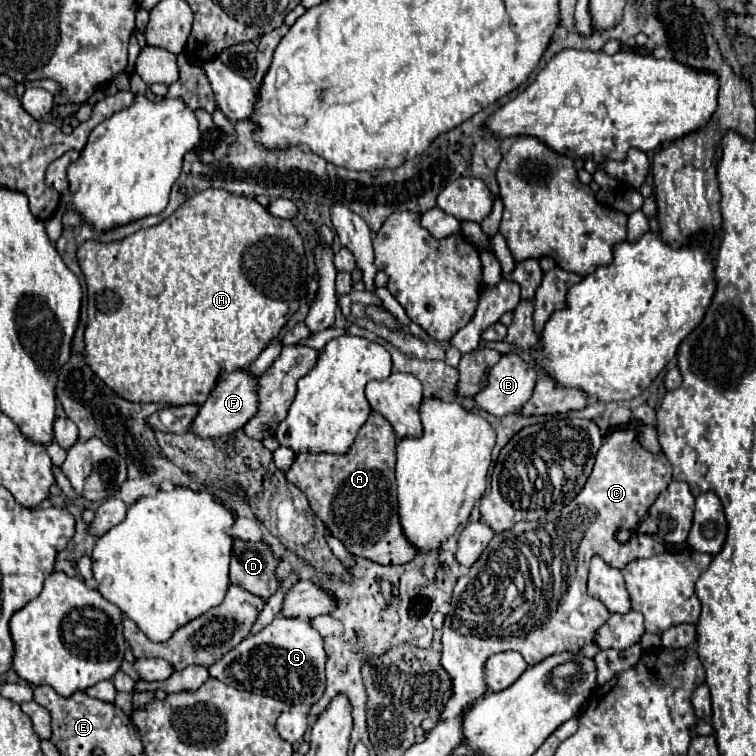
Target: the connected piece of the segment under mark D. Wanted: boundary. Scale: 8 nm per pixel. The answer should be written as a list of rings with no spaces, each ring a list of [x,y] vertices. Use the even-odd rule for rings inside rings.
[[[235,539],[231,551],[229,579],[245,591],[259,595],[261,599],[269,599],[279,589],[279,581],[275,577],[277,563],[279,559],[263,541],[247,543]]]

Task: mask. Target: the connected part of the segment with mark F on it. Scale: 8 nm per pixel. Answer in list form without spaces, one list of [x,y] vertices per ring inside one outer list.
[[[247,371],[223,373],[217,387],[211,391],[209,399],[199,405],[199,413],[191,423],[191,431],[201,439],[217,439],[231,435],[241,429],[257,411],[257,377],[251,377]]]

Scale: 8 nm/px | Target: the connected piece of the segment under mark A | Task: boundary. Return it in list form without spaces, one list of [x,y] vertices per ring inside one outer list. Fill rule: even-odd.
[[[371,411],[349,453],[299,453],[285,471],[287,481],[307,495],[313,513],[325,523],[333,537],[337,537],[353,555],[379,565],[403,565],[417,553],[407,543],[399,525],[395,445],[397,437],[389,421]]]

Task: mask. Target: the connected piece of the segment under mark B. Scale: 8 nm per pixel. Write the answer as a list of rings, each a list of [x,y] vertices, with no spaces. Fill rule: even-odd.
[[[503,355],[501,361],[491,367],[483,391],[473,397],[475,405],[495,417],[515,413],[529,401],[535,379],[537,371],[533,365],[519,355]]]

